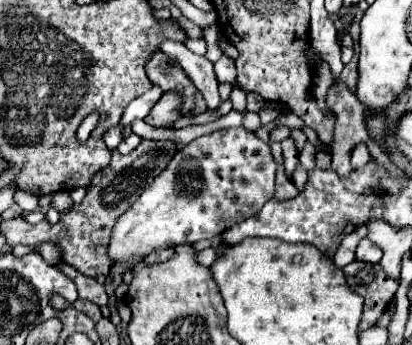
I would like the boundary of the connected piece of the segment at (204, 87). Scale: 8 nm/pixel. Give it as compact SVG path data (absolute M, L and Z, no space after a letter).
M171 40L164 41L160 45L160 51L169 55L169 58L177 60L179 67L185 71L185 75L191 79L191 83L203 95L203 99L207 103L207 109L215 109L219 105L219 93L217 93L219 83L215 79L211 61L191 53L183 43Z

